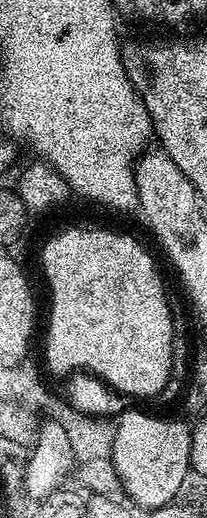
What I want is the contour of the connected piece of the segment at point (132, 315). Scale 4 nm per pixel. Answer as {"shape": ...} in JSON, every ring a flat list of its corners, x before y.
{"shape":[[68,227,60,231,44,247,40,255,40,263,44,266,44,275,48,278,48,291,52,294,52,308,48,311,48,340,44,343,44,359,54,374,73,372,91,372,115,389,121,396,153,395,159,396,171,375,171,343,173,337,174,311,168,304,168,295,164,292,164,283,160,280,160,271,152,260,152,255,132,235,123,235,120,231,107,231,104,227]]}

